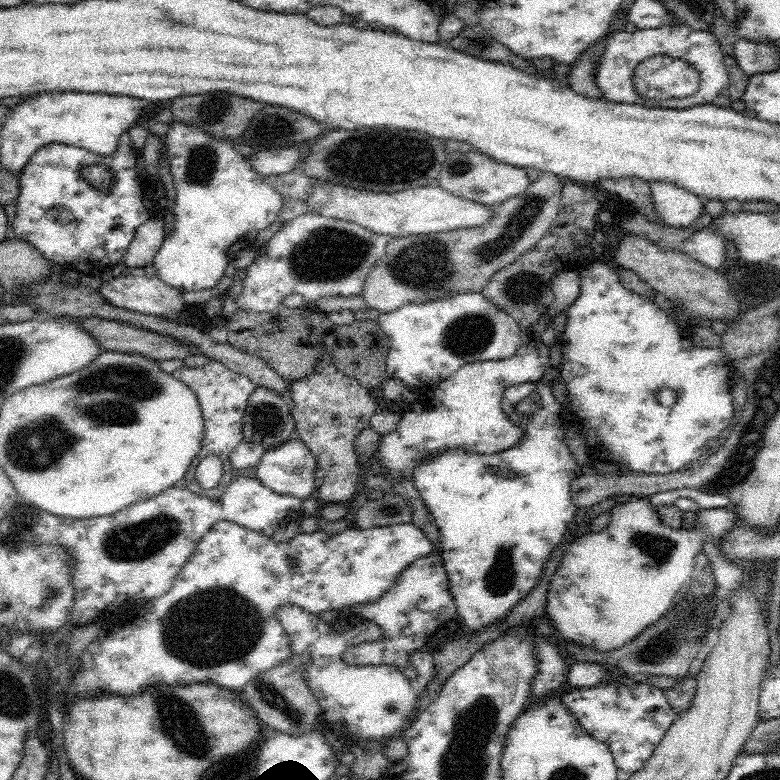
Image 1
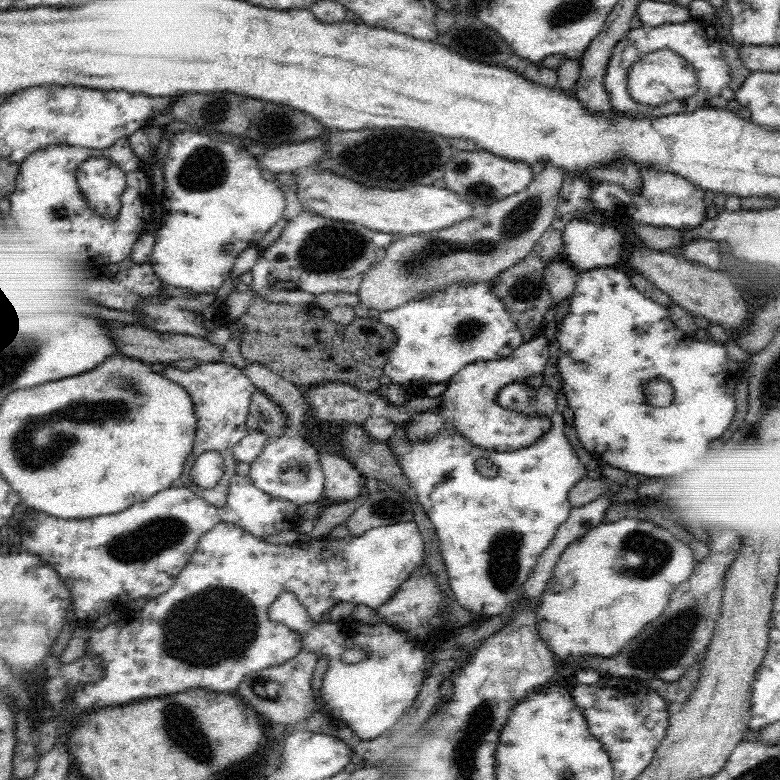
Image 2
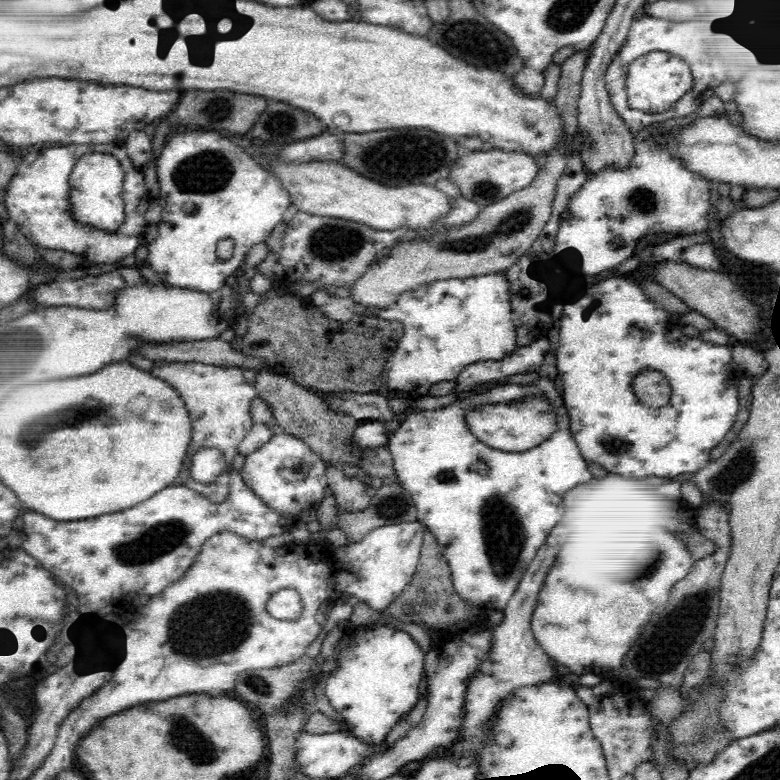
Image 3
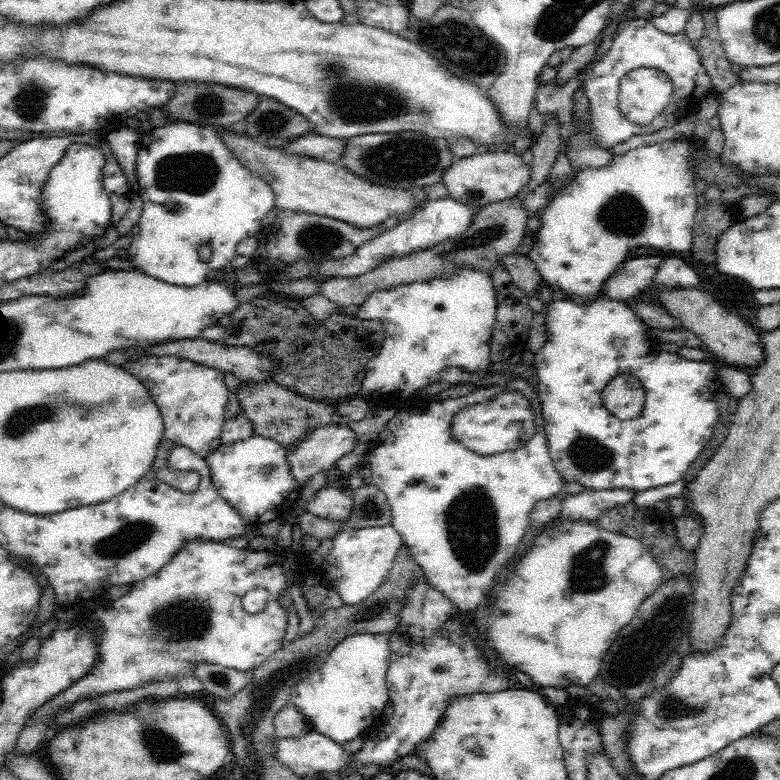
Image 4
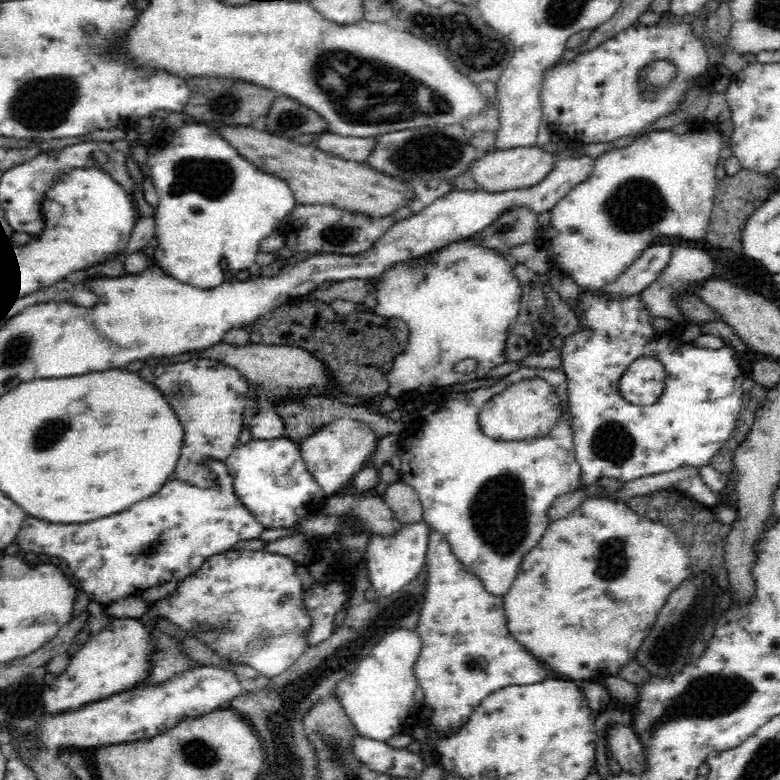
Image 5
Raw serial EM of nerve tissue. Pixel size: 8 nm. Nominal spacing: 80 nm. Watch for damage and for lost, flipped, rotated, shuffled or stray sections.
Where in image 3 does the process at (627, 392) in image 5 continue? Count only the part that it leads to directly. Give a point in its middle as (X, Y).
(650, 387)

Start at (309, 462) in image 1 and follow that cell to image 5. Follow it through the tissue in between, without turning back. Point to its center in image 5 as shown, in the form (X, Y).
(270, 477)

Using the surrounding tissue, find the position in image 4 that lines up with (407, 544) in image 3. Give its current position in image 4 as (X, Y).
(378, 547)

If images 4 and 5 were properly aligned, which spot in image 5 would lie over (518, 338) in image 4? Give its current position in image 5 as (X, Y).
(539, 330)

